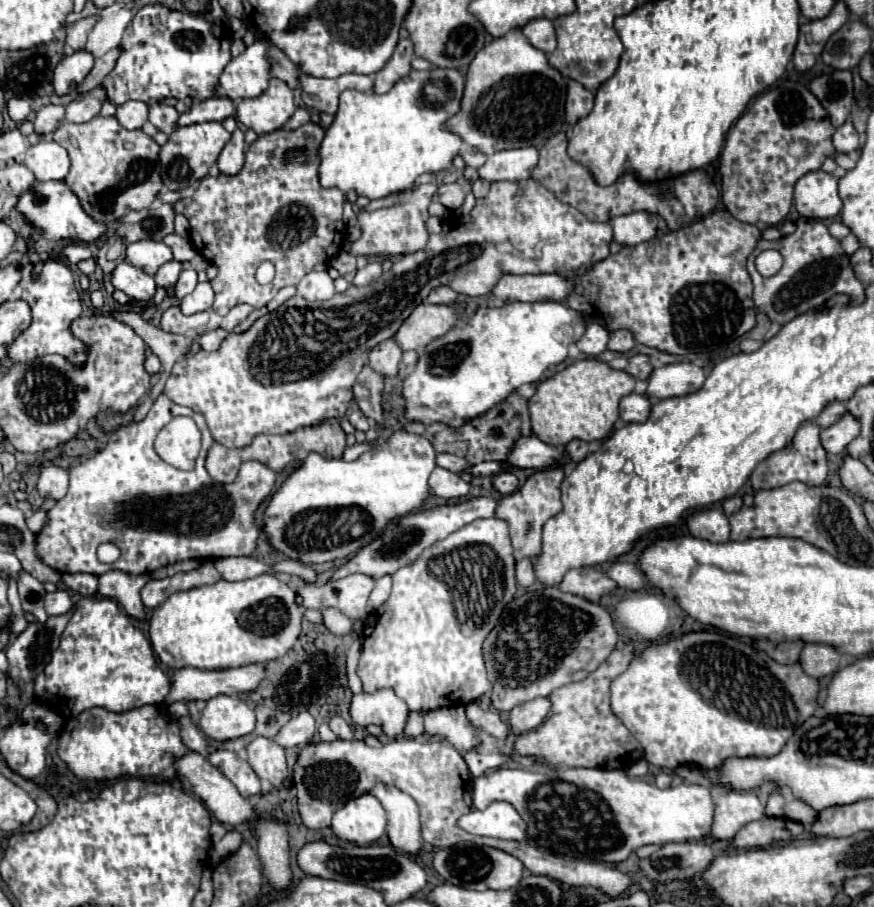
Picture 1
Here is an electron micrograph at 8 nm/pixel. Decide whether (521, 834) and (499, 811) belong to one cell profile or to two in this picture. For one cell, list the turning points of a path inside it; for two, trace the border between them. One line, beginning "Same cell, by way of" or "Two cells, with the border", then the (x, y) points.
Same cell, by way of (510, 831)

